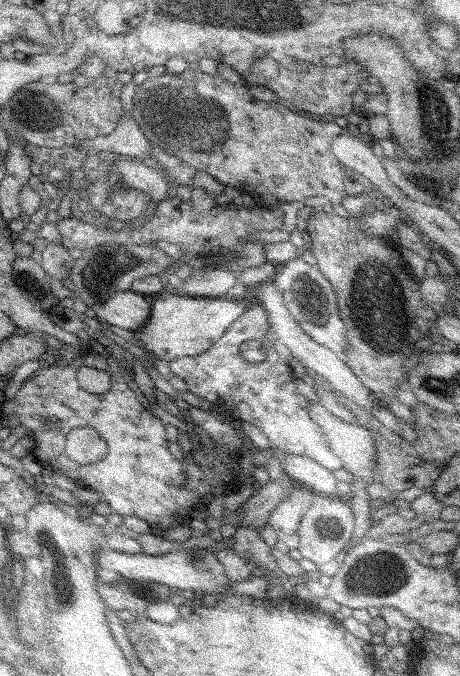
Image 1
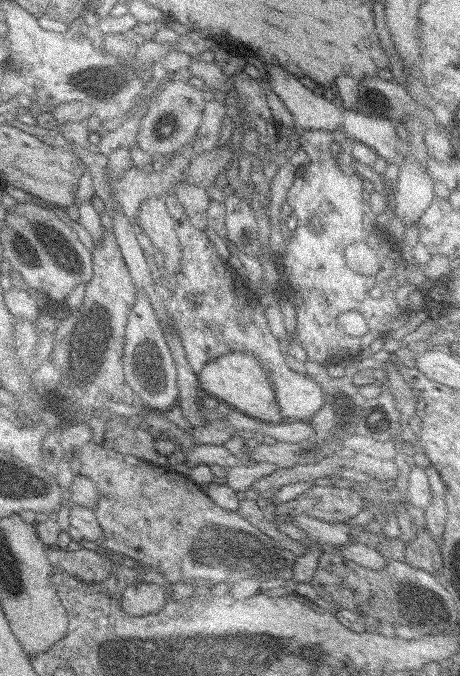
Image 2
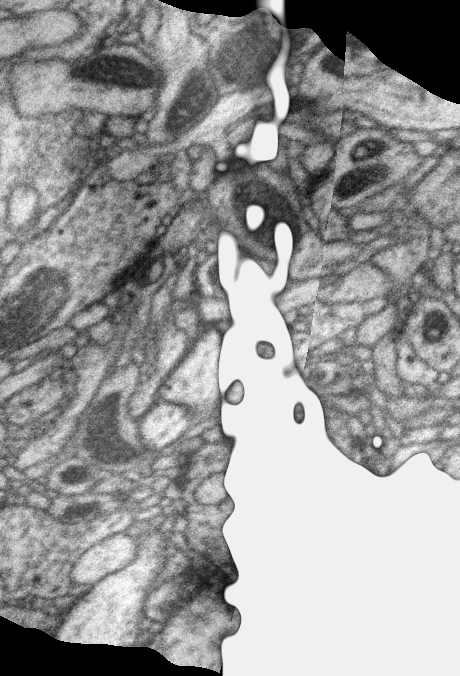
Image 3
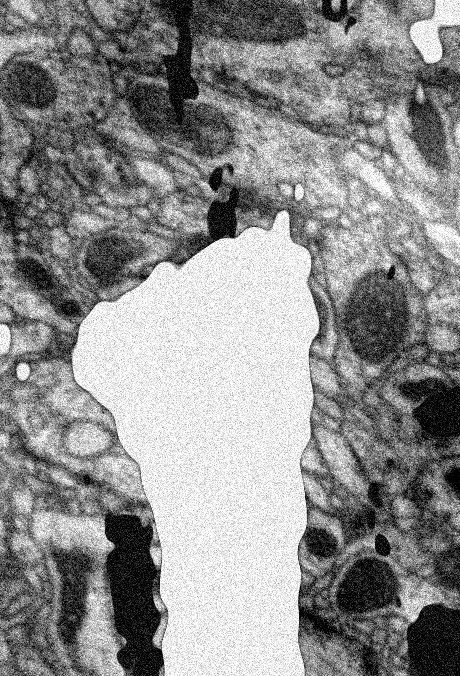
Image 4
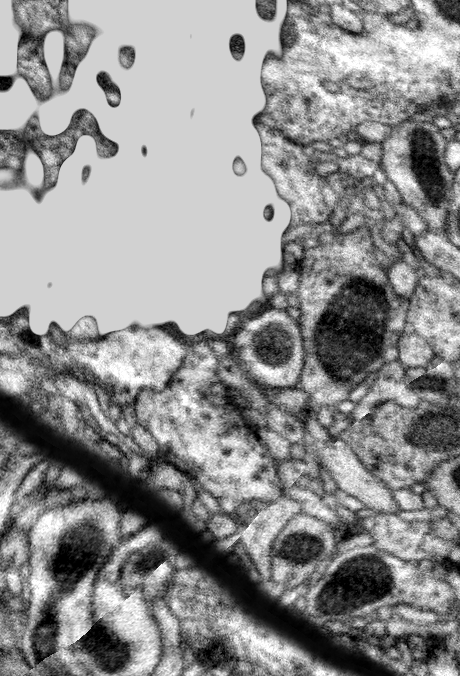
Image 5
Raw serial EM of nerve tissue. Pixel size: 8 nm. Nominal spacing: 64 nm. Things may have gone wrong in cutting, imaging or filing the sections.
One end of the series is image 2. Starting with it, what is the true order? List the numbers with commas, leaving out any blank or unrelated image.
2, 3, 1, 4, 5

